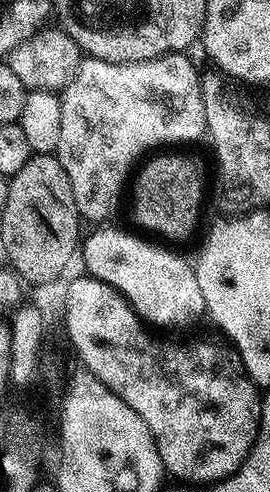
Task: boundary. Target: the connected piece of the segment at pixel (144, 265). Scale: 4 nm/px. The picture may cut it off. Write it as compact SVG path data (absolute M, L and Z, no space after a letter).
M99 226L96 232L82 237L81 260L86 275L116 288L126 298L139 319L159 328L187 328L205 316L205 298L197 282L197 274L190 263L187 264L175 252L170 252L162 243L150 244L142 235L122 232L119 228Z

